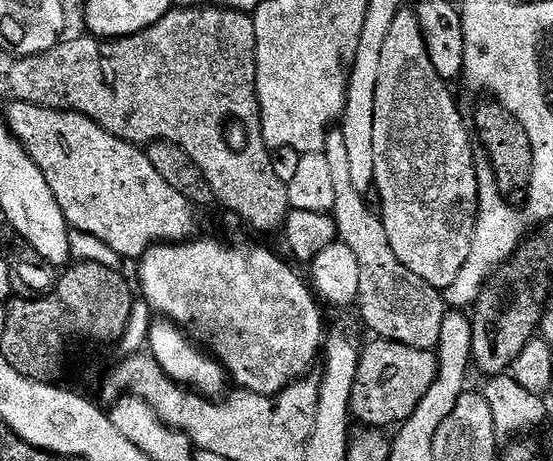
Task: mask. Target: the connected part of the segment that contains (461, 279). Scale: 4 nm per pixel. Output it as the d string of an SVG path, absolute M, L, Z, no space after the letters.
M486 158L479 159L475 163L475 168L478 175L478 221L474 227L472 250L468 250L468 258L464 266L460 266L460 274L456 274L456 282L452 282L452 286L444 289L444 299L454 310L473 309L486 279L518 251L520 241L523 239L522 231L526 228L525 218L497 188L490 161Z

